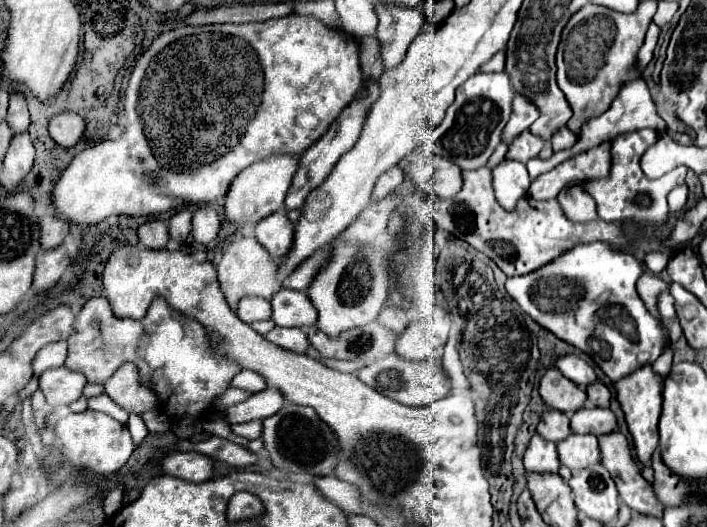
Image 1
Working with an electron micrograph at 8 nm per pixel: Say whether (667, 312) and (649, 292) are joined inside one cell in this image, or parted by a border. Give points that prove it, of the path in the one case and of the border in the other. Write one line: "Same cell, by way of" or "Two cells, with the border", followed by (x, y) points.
Two cells, with the border (663, 320), (661, 318), (660, 312), (658, 311), (658, 299), (660, 295), (669, 292)

